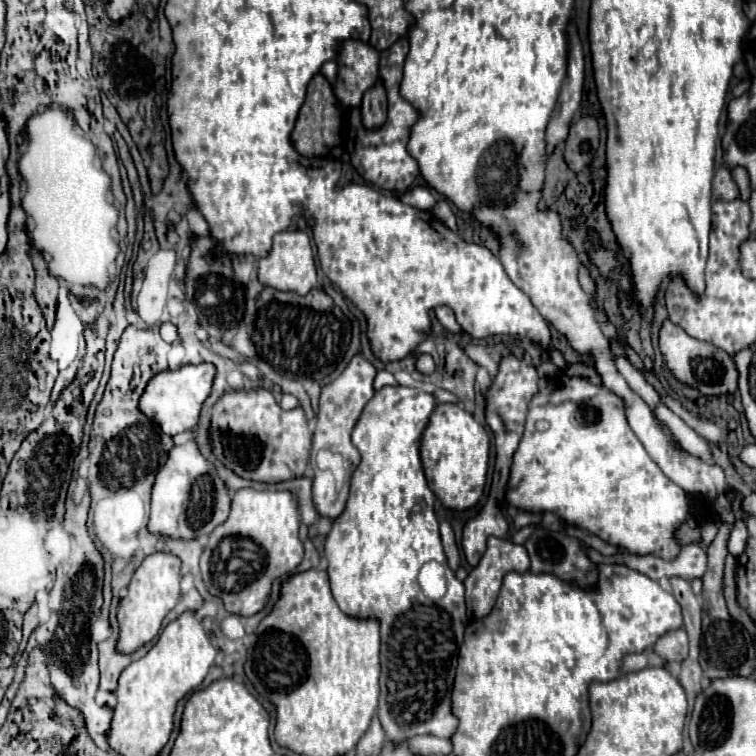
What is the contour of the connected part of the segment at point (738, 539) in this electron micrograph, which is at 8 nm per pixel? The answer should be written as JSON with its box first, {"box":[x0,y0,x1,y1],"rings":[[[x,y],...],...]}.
{"box":[727,519,747,557],"rings":[[[745,519],[735,521],[727,547],[729,547],[729,553],[733,553],[733,557],[739,557],[745,551],[745,547],[747,547],[747,523],[745,523]]]}

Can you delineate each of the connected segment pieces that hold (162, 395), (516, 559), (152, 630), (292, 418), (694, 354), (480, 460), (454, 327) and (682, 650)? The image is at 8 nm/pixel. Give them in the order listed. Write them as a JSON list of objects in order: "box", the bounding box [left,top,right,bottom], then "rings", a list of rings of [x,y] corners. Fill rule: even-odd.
[{"box":[139,363,215,437],"rings":[[[213,363],[185,365],[177,371],[163,371],[149,381],[149,385],[139,401],[139,409],[143,409],[143,413],[147,413],[147,417],[155,419],[161,425],[163,433],[167,433],[171,437],[177,433],[195,429],[199,425],[201,407],[203,407],[205,399],[211,395],[213,379],[215,379]]]},{"box":[463,537,529,617],"rings":[[[489,537],[487,541],[487,551],[483,553],[479,565],[469,573],[469,577],[463,581],[465,585],[465,601],[467,601],[467,611],[473,615],[473,617],[485,617],[495,601],[497,601],[497,595],[499,595],[499,589],[501,589],[501,581],[503,581],[503,575],[509,573],[509,571],[517,571],[517,573],[525,573],[529,571],[529,555],[527,555],[527,549],[519,543],[513,543],[511,539],[499,539],[499,537]]]},{"box":[117,551,183,653],"rings":[[[159,551],[159,553],[145,557],[145,561],[139,565],[139,569],[135,571],[135,575],[129,583],[127,597],[121,601],[119,611],[117,611],[119,629],[121,629],[117,649],[121,653],[133,653],[141,645],[145,645],[157,637],[165,615],[181,599],[181,577],[183,577],[181,559],[177,555]]]},{"box":[211,389,313,483],"rings":[[[265,389],[231,391],[223,395],[211,411],[211,439],[215,455],[237,475],[263,483],[277,483],[303,477],[309,463],[313,433],[301,407],[283,411]]]},{"box":[659,319,737,395],"rings":[[[665,319],[659,329],[659,349],[667,359],[667,365],[673,371],[673,375],[679,381],[699,389],[703,395],[725,395],[737,389],[737,369],[733,365],[733,359],[719,347],[715,347],[715,357],[713,357],[711,343],[703,343],[689,337],[679,325],[671,323],[669,319]]]},{"box":[421,403,489,511],"rings":[[[439,403],[435,413],[431,415],[431,425],[427,425],[421,441],[421,461],[425,469],[427,483],[431,485],[431,491],[441,499],[441,503],[455,511],[471,509],[479,503],[485,491],[487,483],[487,471],[489,471],[489,435],[487,431],[473,419],[471,413],[467,413],[463,407],[453,403]]]},{"box":[435,307,461,333],"rings":[[[437,307],[437,309],[435,309],[435,317],[437,317],[439,323],[441,323],[445,329],[449,329],[451,333],[459,333],[459,331],[461,331],[461,327],[459,327],[459,323],[455,321],[455,315],[453,315],[453,311],[451,311],[449,307]]]},{"box":[653,629,687,663],"rings":[[[675,629],[659,637],[659,641],[653,645],[653,651],[665,661],[665,663],[681,663],[687,657],[687,633],[685,629]]]}]

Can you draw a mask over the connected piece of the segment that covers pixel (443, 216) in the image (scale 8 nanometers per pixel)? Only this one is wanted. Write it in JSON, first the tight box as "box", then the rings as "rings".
{"box":[433,199,457,231],"rings":[[[445,199],[437,201],[437,205],[433,207],[433,213],[435,213],[435,217],[439,217],[439,221],[443,221],[451,231],[457,231],[455,215],[453,215],[453,211],[451,211],[451,207],[449,207],[449,203],[447,203]]]}

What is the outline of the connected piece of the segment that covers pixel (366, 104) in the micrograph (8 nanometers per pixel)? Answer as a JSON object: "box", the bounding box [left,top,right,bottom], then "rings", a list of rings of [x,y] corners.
{"box":[361,81,387,129],"rings":[[[379,81],[375,89],[369,89],[361,103],[361,115],[365,129],[379,129],[387,121],[387,97],[385,89]]]}

